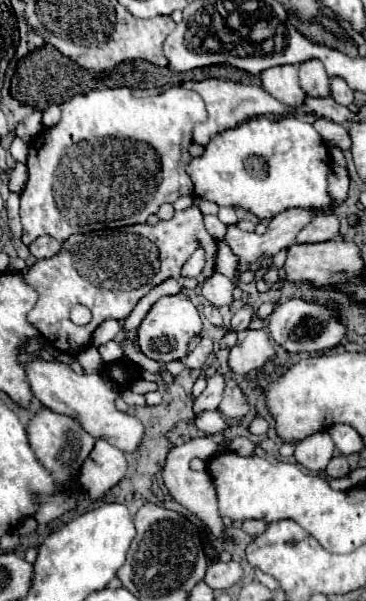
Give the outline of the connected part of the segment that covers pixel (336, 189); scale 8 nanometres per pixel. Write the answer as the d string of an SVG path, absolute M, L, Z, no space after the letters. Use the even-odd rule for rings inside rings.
M333 165L331 173L329 173L329 193L335 201L335 205L345 201L347 191L349 191L349 173L347 173L347 169L343 169L339 165Z

